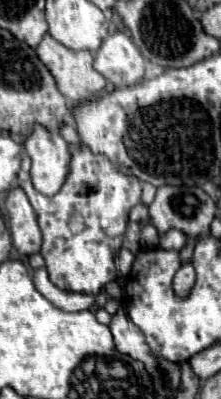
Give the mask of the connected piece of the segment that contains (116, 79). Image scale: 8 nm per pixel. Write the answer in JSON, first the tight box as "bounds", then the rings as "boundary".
{"bounds":[95,32,145,88],"boundary":[[[123,32],[107,36],[95,54],[95,70],[105,76],[113,86],[125,88],[143,80],[145,60]]]}

